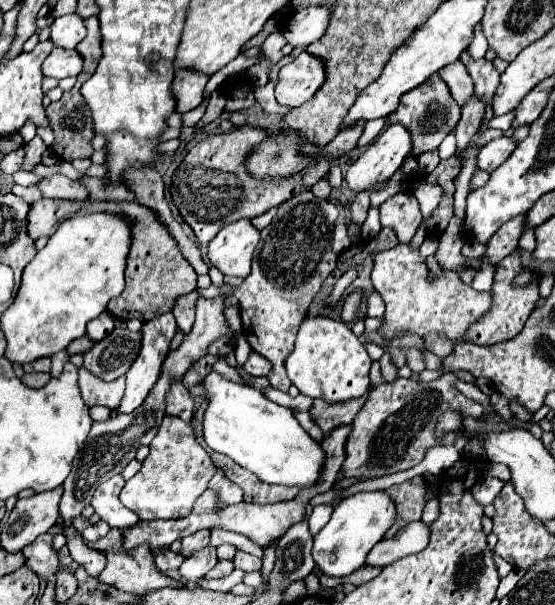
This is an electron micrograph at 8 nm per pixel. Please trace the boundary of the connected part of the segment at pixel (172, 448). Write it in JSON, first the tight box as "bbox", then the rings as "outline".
{"bbox":[121,416,217,520],"outline":[[[165,416],[157,436],[149,444],[149,456],[143,460],[143,468],[127,480],[121,490],[121,502],[133,510],[141,520],[171,520],[185,518],[193,510],[193,502],[207,490],[209,480],[217,472],[209,454],[197,442],[191,422],[177,416]]]}

